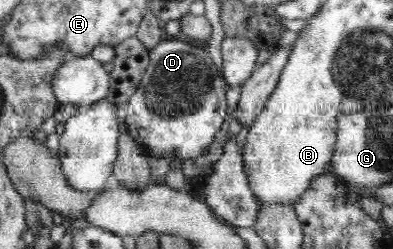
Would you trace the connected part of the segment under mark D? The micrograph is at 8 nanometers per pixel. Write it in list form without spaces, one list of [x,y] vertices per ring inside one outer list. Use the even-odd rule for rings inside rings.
[[[171,37],[163,38],[149,52],[150,60],[141,83],[129,98],[127,116],[123,121],[129,136],[150,158],[200,157],[212,144],[214,134],[225,127],[226,87],[206,46],[192,46]]]

